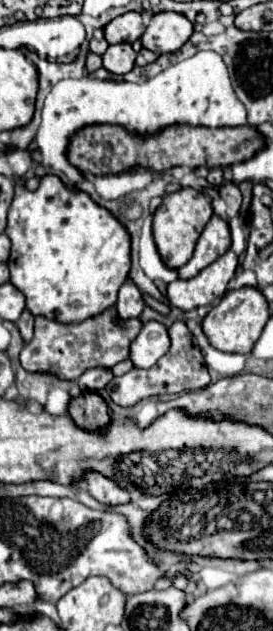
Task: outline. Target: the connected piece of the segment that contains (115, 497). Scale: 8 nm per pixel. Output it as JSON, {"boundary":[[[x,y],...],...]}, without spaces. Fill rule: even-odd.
{"boundary":[[[85,471],[83,479],[87,483],[89,493],[101,503],[117,505],[117,503],[127,503],[129,501],[129,493],[123,487],[119,487],[111,477],[101,475],[99,471]]]}

